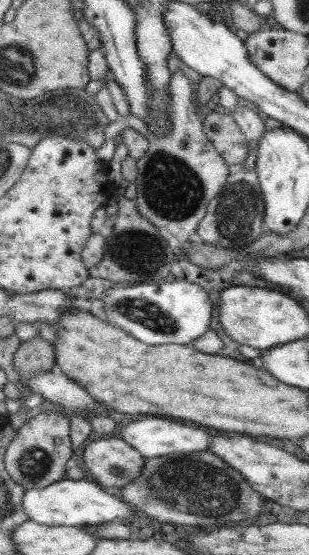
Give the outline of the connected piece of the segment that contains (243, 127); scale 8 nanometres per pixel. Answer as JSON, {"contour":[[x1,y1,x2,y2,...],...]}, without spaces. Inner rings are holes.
{"contour":[[239,104,229,115,232,116,243,135,249,140,249,155,242,165,245,168,255,169,258,145,266,130,264,122,254,110,248,110,248,108,241,107]]}

